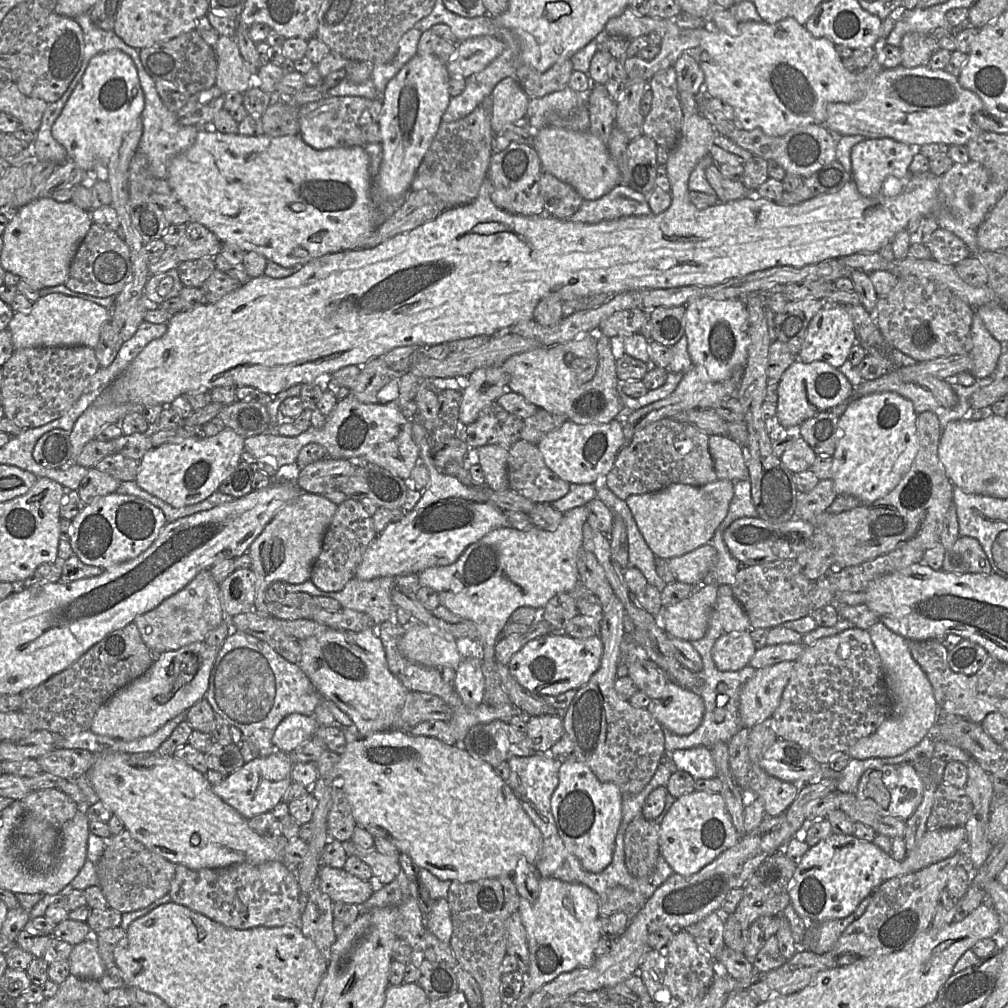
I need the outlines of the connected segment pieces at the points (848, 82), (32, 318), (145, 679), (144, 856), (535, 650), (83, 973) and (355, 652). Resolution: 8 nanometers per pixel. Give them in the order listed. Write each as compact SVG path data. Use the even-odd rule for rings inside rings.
M794 18L776 23L740 22L735 32L708 30L697 48L686 51L698 61L705 74L704 93L719 98L730 105L738 126L744 130L759 129L768 136L782 136L789 131L810 124L825 125L829 103L852 103L858 101L869 84L884 69L878 62L878 53L870 64L856 72L848 71L827 38L816 38Z
M53 293L40 297L27 311L14 312L8 324L14 350L35 347L87 346L94 349L101 326L111 320L111 312L89 300Z
M202 641L154 656L153 664L142 676L120 689L99 707L90 731L124 741L155 733L173 717L205 698L218 650Z
M124 829L107 839L106 849L100 859L99 886L113 910L121 914L137 911L169 893L176 865L146 848Z
M548 634L526 643L512 656L508 668L529 692L540 696L556 696L584 686L600 667L602 654L603 644L599 635L575 639L567 635Z
M94 937L75 945L68 960L70 974L82 979L100 981L106 970L106 965L99 955Z
M373 628L359 632L327 629L300 641L302 656L299 666L309 678L315 690L324 698L334 702L353 721L357 731L363 735L387 730L403 730L400 711L405 703L408 689L389 670L381 639Z

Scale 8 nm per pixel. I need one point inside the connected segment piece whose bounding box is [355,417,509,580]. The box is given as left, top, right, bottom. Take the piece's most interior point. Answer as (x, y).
(450, 516)

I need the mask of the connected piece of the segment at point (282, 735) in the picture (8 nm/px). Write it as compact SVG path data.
M292 713L277 726L272 737L274 749L289 753L314 736L320 724L314 716Z

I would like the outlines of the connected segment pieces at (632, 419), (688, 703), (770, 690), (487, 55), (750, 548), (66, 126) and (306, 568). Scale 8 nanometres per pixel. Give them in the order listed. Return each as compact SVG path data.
M693 366L690 370L683 374L678 386L665 399L651 403L641 409L636 409L632 412L625 412L623 419L624 446L628 445L634 434L645 427L646 425L666 417L672 417L675 414L691 409L708 409L714 408L724 399L732 396L737 397L737 390L742 378L743 368L737 369L729 378L720 381L703 381L696 368Z
M668 679L661 697L651 699L647 709L663 729L676 735L695 731L705 711L703 699L697 692L671 679Z
M783 661L757 669L740 692L742 727L752 728L772 717L789 681L794 661Z
M492 36L470 38L457 45L456 54L446 64L450 78L467 79L481 72L504 50L504 43Z
M744 517L735 520L723 535L724 542L731 555L742 566L752 566L777 560L796 560L810 544L815 528L808 521L793 519L773 524L758 517Z
M119 50L103 52L90 60L84 75L55 120L51 134L66 149L69 160L85 171L94 171L98 163L107 164L111 156L118 152L125 135L134 128L134 123L140 118L144 105L144 93L132 59Z
M300 492L275 514L251 543L248 553L252 561L251 569L256 576L254 610L257 613L269 615L271 602L266 593L273 582L300 584L310 580L312 566L321 552L325 532L337 506L320 494Z

